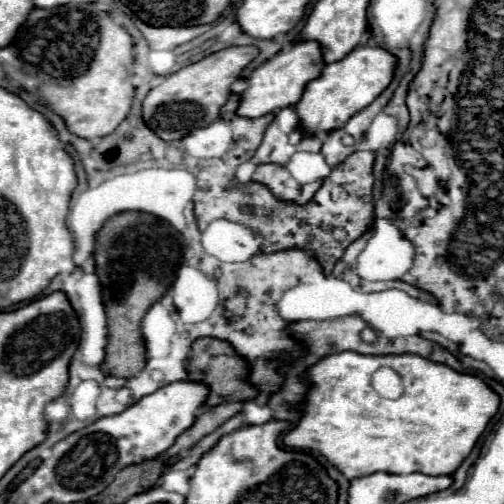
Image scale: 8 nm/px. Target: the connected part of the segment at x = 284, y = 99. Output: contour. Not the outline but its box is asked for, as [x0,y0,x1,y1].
[238,40,326,118]

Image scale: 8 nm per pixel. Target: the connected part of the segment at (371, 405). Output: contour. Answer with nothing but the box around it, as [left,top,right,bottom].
[284,352,500,480]

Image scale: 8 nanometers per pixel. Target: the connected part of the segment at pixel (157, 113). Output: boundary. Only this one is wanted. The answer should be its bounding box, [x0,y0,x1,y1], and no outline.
[142,46,260,140]

